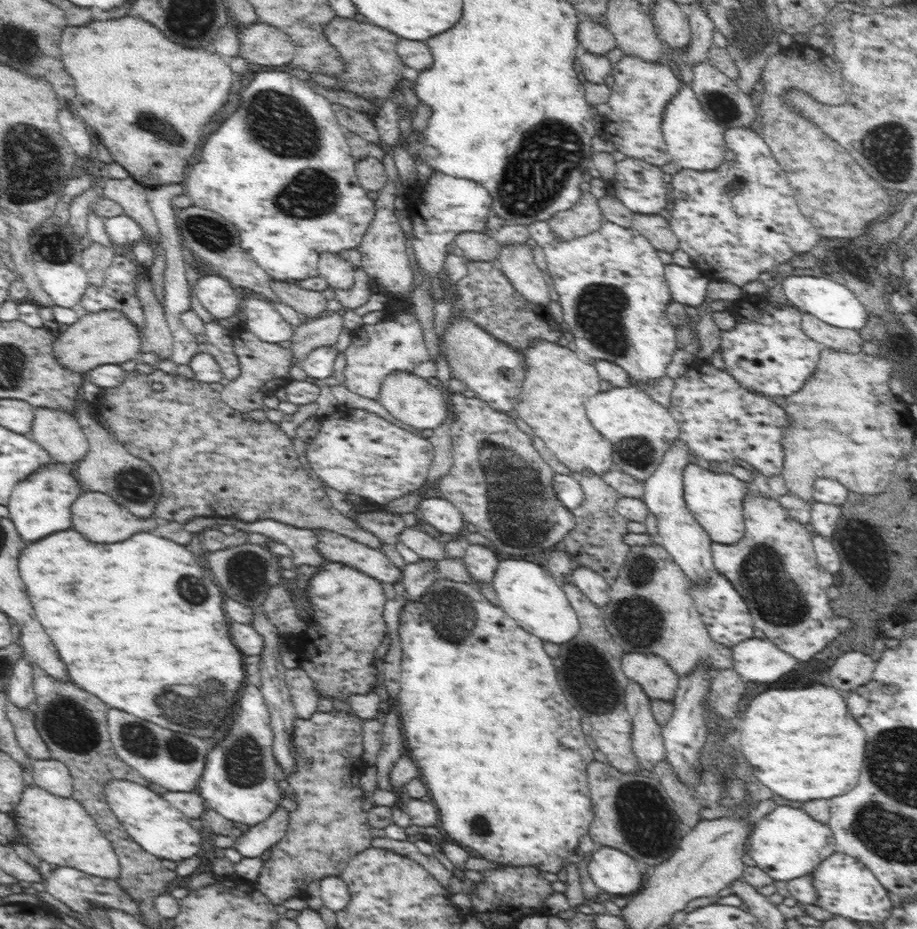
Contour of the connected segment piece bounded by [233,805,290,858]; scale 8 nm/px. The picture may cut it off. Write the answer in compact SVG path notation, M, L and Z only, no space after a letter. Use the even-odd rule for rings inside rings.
M278 805L266 820L251 826L243 835L234 838L233 848L246 858L262 856L266 850L286 836L288 820L290 820L290 811Z

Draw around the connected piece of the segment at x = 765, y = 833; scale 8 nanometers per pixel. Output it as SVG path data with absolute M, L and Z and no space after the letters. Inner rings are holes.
M778 806L776 810L766 814L753 828L749 839L750 845L746 847L748 862L767 872L774 880L789 881L799 876L811 874L817 864L836 852L835 838L829 825L812 820L807 812L798 810L798 808L790 808L790 806Z

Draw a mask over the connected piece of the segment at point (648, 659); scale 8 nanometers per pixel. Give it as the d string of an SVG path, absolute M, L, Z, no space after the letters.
M622 652L621 668L628 679L642 687L650 700L672 701L679 685L676 672L662 657L652 653Z

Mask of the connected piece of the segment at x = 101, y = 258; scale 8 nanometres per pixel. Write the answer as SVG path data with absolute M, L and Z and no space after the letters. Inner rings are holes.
M91 241L81 252L83 270L88 275L90 285L99 287L105 282L105 271L111 266L114 258L112 244L103 246Z

